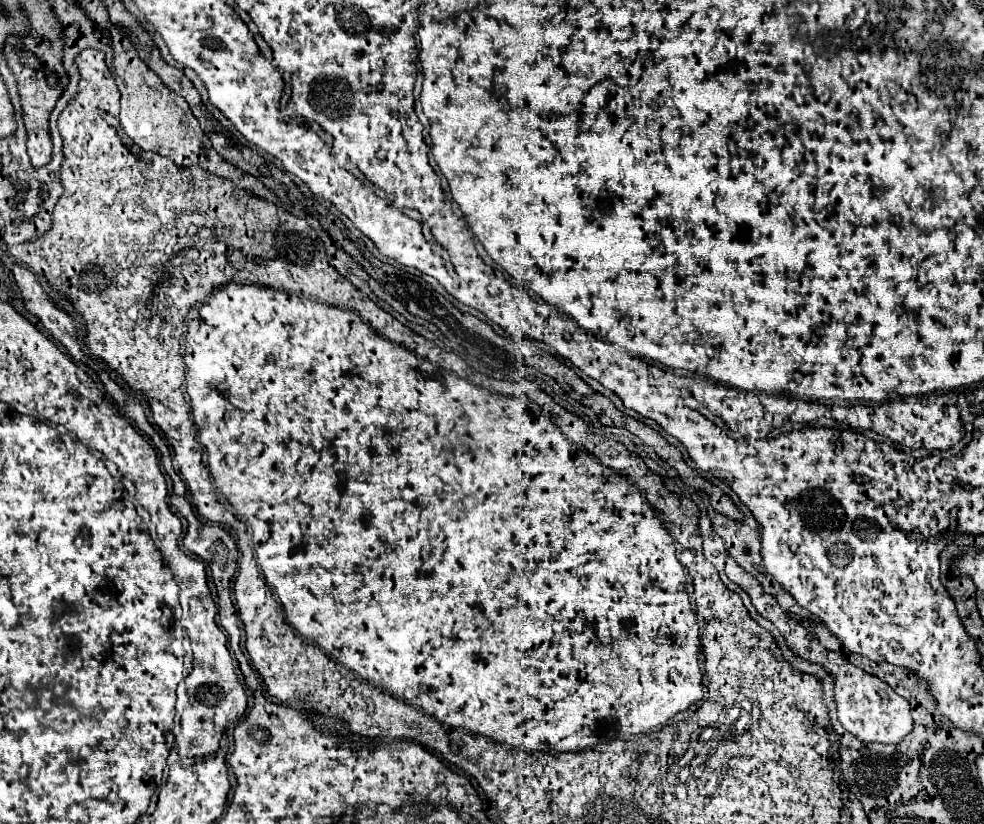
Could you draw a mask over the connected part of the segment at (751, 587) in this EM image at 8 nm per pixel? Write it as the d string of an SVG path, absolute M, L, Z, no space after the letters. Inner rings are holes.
M730 556L726 560L726 574L728 574L728 578L734 584L738 584L750 596L750 600L752 600L754 608L758 610L758 614L764 616L764 618L768 618L780 630L780 634L788 642L788 648L796 656L808 660L810 664L816 664L816 666L822 666L822 668L828 670L828 674L834 678L834 700L836 700L838 720L840 720L840 724L852 736L858 736L862 742L898 744L904 736L908 736L912 732L910 704L902 696L898 696L886 682L882 682L874 674L868 674L868 672L852 666L840 654L822 648L820 642L818 642L818 638L816 638L816 634L812 634L810 630L806 630L804 626L800 626L798 622L794 622L792 618L788 618L788 614L778 606L776 598L770 596L770 594L766 594L764 588L760 586L760 582L752 574L748 574L746 570L742 570Z

